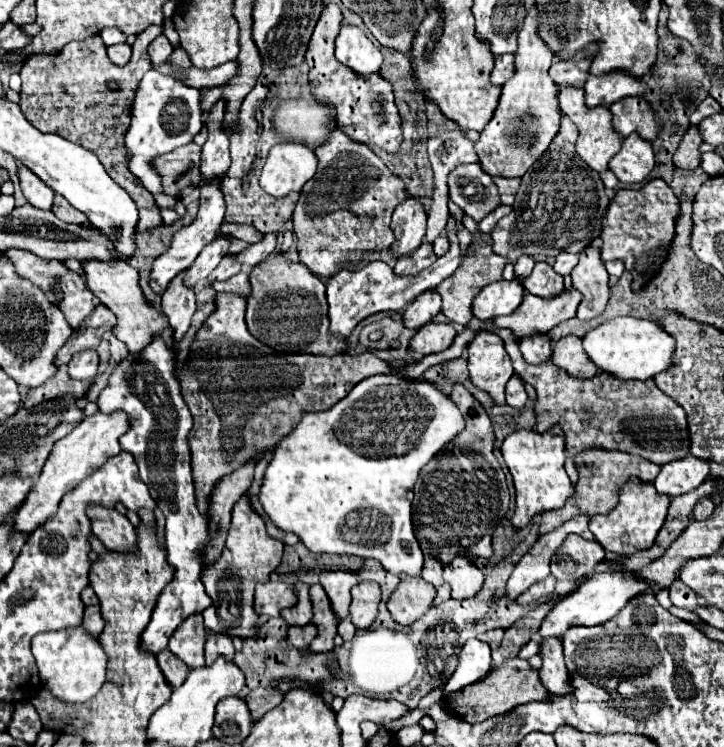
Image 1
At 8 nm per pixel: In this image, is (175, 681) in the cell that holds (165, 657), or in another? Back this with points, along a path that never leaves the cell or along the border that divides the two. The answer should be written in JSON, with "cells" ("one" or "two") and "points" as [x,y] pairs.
{"cells":"one","points":[[162,664]]}

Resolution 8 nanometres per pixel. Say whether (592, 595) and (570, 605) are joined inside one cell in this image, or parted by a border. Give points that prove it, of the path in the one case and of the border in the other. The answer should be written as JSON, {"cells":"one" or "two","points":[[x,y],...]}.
{"cells":"one","points":[[581,598]]}

